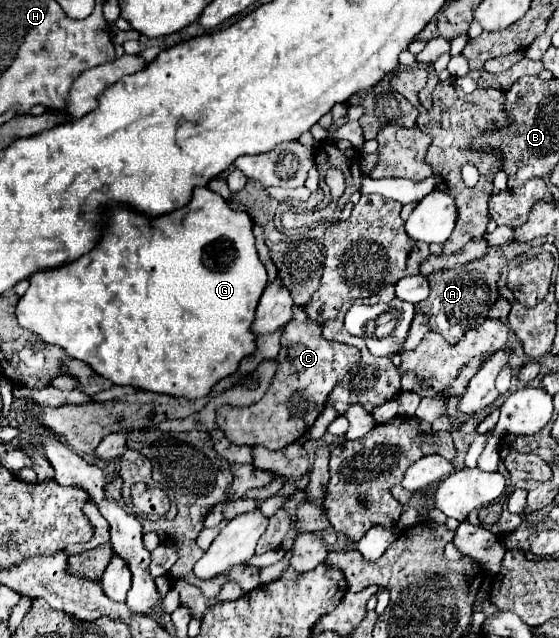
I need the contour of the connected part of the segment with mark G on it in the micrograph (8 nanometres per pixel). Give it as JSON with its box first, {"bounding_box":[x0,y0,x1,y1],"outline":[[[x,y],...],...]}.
{"bounding_box":[16,187,268,399],"outline":[[[196,187],[192,201],[182,207],[182,211],[172,211],[160,217],[146,217],[140,213],[134,213],[130,209],[116,207],[112,211],[112,217],[108,221],[108,227],[104,231],[104,237],[98,241],[98,245],[82,255],[78,261],[56,267],[56,269],[46,269],[38,271],[30,277],[30,289],[26,291],[24,297],[20,297],[18,307],[16,307],[16,317],[18,323],[40,335],[46,343],[62,347],[70,357],[86,361],[100,377],[112,381],[114,385],[132,385],[142,391],[152,391],[152,393],[162,393],[162,395],[172,395],[172,397],[184,397],[184,399],[202,399],[212,393],[218,381],[234,375],[238,371],[238,365],[242,357],[248,357],[256,349],[256,337],[252,333],[252,323],[256,317],[256,305],[258,299],[268,283],[266,269],[256,253],[254,245],[254,235],[252,235],[252,221],[246,213],[236,213],[230,209],[230,205],[214,191],[208,187]]]}

